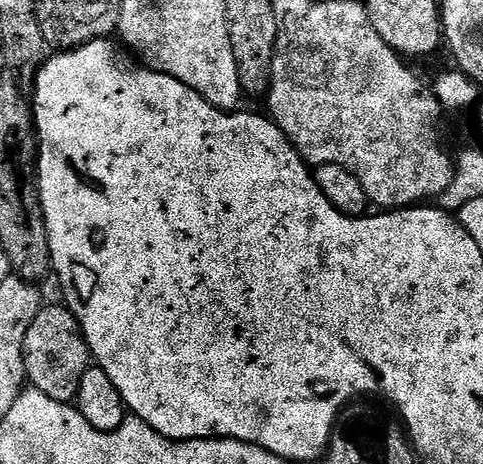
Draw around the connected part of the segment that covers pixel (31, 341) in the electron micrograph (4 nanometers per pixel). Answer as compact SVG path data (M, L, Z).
M46 304L39 311L39 315L35 315L35 323L31 323L31 327L27 327L27 339L25 340L25 376L28 384L51 399L69 403L76 398L79 391L79 381L83 379L83 375L90 368L91 354L89 345L85 342L81 325L75 319L75 315L64 304Z

